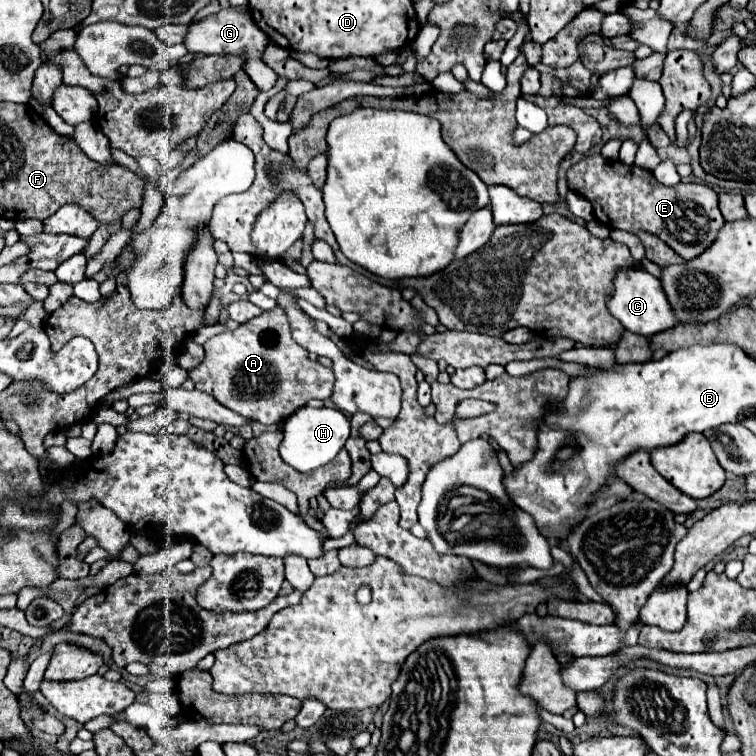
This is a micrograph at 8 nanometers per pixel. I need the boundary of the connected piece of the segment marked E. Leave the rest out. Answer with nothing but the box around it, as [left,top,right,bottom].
[568,154,724,260]

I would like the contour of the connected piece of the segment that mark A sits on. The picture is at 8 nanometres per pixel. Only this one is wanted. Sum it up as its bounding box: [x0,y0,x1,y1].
[188,306,334,424]

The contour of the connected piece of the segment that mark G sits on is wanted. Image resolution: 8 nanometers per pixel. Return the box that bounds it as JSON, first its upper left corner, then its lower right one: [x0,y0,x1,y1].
[184,8,278,92]

